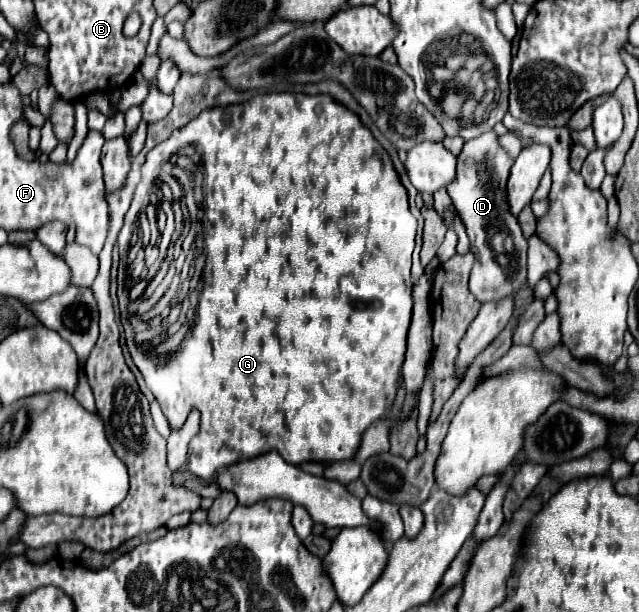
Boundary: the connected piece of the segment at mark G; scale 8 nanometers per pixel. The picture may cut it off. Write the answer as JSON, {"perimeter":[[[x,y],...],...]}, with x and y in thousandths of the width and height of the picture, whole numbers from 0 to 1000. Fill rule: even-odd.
{"perimeter":[[[423,152],[423,155],[404,155],[382,172],[357,172],[351,178],[335,175],[335,178],[316,181],[288,211],[269,217],[269,224],[263,230],[244,237],[228,253],[228,266],[222,270],[222,296],[210,312],[203,342],[194,355],[194,371],[185,384],[188,425],[183,461],[188,525],[194,536],[197,564],[207,580],[207,590],[216,600],[216,606],[222,609],[228,632],[238,639],[241,652],[250,658],[250,668],[260,678],[266,701],[282,701],[300,668],[313,672],[313,704],[297,721],[297,750],[294,750],[294,763],[307,779],[313,779],[316,786],[329,786],[341,766],[366,760],[372,753],[397,750],[397,747],[413,743],[426,734],[435,737],[438,747],[454,760],[469,760],[476,753],[526,757],[526,753],[554,750],[554,743],[560,740],[560,730],[563,730],[567,708],[579,698],[579,691],[598,685],[604,678],[607,665],[617,662],[623,623],[629,616],[626,603],[632,593],[635,547],[638,547],[642,518],[645,518],[642,436],[645,436],[645,410],[651,400],[648,391],[651,391],[651,358],[645,355],[645,348],[638,342],[635,309],[629,306],[607,250],[598,243],[595,234],[588,234],[588,227],[563,201],[557,185],[551,185],[538,172],[520,165],[513,155]],[[291,237],[300,237],[313,250],[316,276],[319,276],[319,296],[316,296],[316,315],[319,315],[318,405],[322,420],[316,443],[319,469],[310,485],[304,531],[297,534],[291,554],[285,557],[282,577],[272,577],[266,583],[235,587],[213,564],[210,539],[202,525],[199,417],[203,410],[203,391],[210,381],[210,368],[216,361],[216,351],[235,332],[235,315],[238,315],[238,306],[250,286],[250,273],[260,263],[266,263],[266,257],[275,253],[279,243],[285,243]]]}

